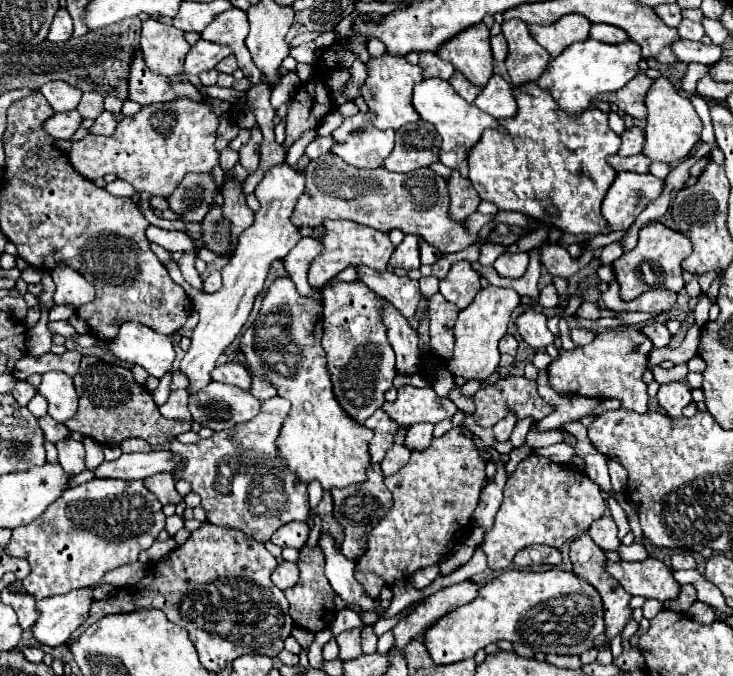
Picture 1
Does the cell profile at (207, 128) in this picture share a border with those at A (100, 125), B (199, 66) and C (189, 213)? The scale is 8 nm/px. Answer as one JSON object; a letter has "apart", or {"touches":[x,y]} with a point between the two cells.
{"A":{"touches":[105,135]},"B":"apart","C":{"touches":[184,177]}}

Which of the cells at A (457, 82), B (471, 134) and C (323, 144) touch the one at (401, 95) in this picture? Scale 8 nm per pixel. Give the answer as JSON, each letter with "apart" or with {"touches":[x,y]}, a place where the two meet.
{"A":"apart","B":{"touches":[412,101]},"C":"apart"}

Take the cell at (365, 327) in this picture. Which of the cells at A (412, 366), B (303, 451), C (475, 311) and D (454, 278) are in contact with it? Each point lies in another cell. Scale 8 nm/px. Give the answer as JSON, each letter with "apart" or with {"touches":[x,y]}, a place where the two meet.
{"A":{"touches":[386,334]},"B":{"touches":[329,372]},"C":"apart","D":"apart"}

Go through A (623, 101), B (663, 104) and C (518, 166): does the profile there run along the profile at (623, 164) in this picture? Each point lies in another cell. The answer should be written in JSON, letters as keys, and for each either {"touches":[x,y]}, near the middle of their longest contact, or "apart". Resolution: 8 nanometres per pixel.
{"A":"apart","B":{"touches":[647,156]},"C":{"touches":[610,164]}}

